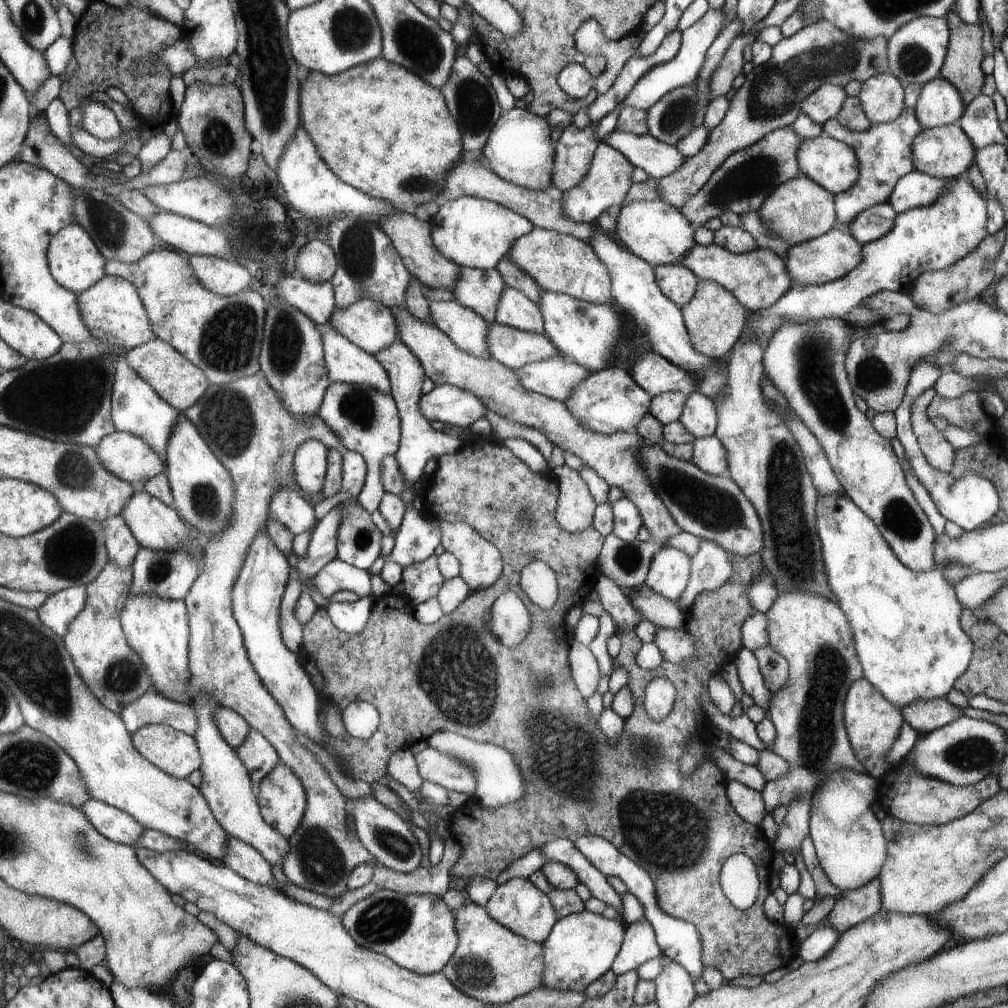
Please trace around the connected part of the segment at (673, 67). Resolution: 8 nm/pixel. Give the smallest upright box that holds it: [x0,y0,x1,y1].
[596,7,726,141]

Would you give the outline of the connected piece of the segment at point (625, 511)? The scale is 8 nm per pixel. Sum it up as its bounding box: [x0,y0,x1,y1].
[611,497,643,542]

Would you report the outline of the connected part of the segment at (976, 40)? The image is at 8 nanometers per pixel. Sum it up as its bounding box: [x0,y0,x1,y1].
[939,10,984,104]

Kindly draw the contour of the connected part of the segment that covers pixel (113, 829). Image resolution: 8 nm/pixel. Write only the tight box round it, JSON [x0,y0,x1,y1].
[83,798,144,847]

